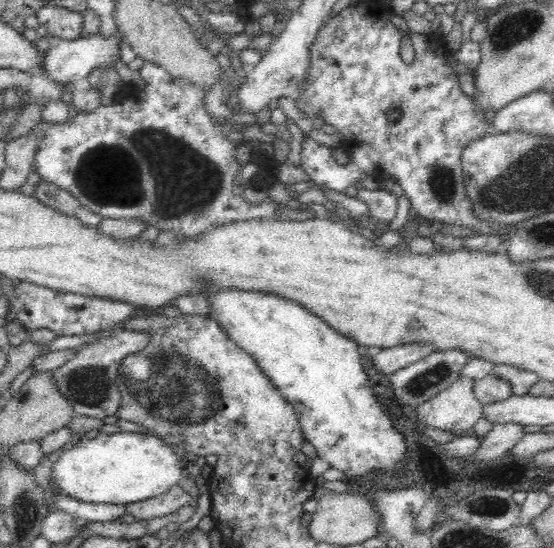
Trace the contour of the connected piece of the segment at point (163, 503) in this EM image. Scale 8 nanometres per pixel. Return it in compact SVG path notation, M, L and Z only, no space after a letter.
M176 484L171 486L168 492L164 492L164 494L127 504L126 515L150 520L151 518L171 515L179 508L182 508L184 504L190 504L195 507L197 500L193 500L190 494L186 493L182 487Z

